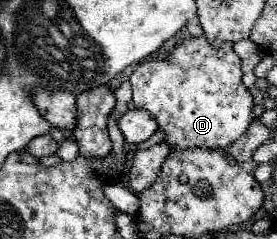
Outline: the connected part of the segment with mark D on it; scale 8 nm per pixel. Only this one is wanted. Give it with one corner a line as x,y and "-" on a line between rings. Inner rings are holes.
187,35
167,55
137,65
129,77
129,83
133,89
135,107
145,109
155,117
159,131
165,135
163,143
167,143
173,151
183,151
191,147
227,149
249,129
253,121
253,95
247,91
241,77
243,61
233,51
233,43
213,47
205,35
201,37

